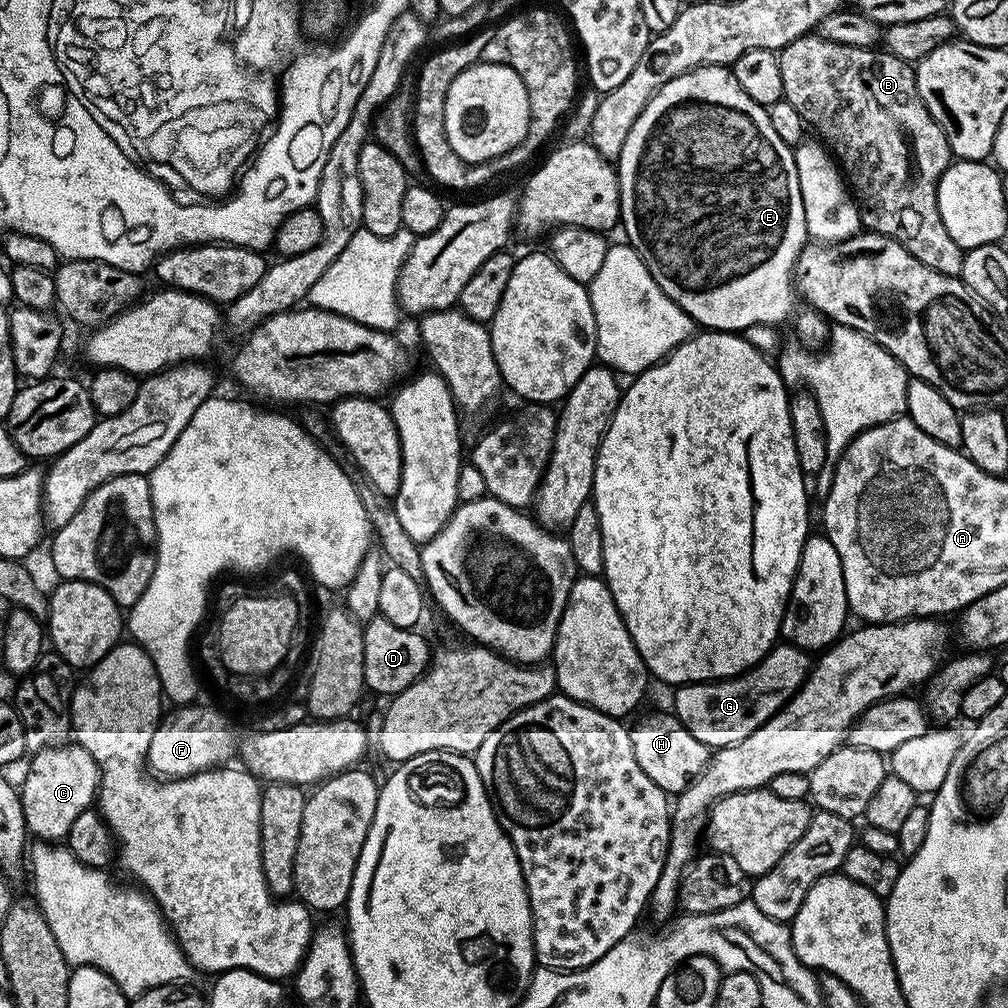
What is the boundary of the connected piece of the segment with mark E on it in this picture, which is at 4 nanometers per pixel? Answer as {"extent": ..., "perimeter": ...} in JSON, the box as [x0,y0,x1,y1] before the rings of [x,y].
{"extent":[615,64,809,333],"perimeter":[[[723,64],[691,68],[678,78],[666,82],[646,102],[642,114],[638,114],[638,122],[630,126],[630,134],[626,134],[626,146],[622,146],[622,154],[615,165],[618,186],[620,187],[620,224],[626,235],[627,243],[646,262],[646,270],[662,286],[662,290],[701,329],[717,332],[743,333],[755,324],[780,323],[792,312],[792,307],[798,304],[798,293],[794,287],[794,273],[800,251],[809,243],[808,227],[806,226],[806,210],[802,206],[802,190],[798,186],[798,170],[796,169],[796,153],[778,138],[774,125],[770,123],[768,108],[754,102],[742,86],[738,86],[738,78],[734,78],[731,67]]]}

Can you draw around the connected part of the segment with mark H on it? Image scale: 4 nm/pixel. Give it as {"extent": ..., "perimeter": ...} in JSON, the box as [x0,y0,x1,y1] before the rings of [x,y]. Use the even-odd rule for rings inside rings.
{"extent":[631,712,710,794],"perimeter":[[[656,712],[645,720],[640,720],[636,725],[631,725],[632,745],[634,746],[634,758],[638,758],[638,766],[663,792],[679,794],[692,785],[702,774],[702,770],[708,765],[710,749],[707,744],[698,742],[690,730],[686,730],[684,723],[675,716],[664,712]]]}

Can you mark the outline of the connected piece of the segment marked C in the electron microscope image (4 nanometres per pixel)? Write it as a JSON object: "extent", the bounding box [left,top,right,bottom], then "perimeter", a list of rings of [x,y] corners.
{"extent":[18,742,100,842],"perimeter":[[[69,742],[47,748],[31,757],[32,765],[18,791],[29,833],[40,842],[60,842],[74,826],[78,814],[93,807],[100,786],[100,767],[96,759],[80,744]]]}

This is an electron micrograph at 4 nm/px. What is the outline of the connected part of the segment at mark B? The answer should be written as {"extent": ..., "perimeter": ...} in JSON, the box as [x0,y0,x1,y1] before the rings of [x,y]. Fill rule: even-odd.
{"extent":[779,34,965,277],"perimeter":[[[819,34],[800,36],[779,49],[784,99],[802,114],[805,125],[826,142],[838,161],[844,179],[859,201],[860,222],[867,231],[893,236],[918,262],[938,274],[959,277],[965,249],[950,238],[938,210],[936,187],[954,157],[942,126],[930,118],[916,85],[916,70],[909,61],[886,50],[873,50],[830,42]]]}

